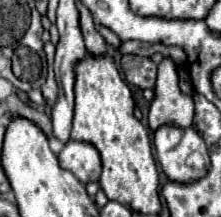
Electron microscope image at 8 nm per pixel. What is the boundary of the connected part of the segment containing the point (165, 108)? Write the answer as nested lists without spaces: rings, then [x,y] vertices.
[[[163,59],[159,63],[157,81],[153,87],[153,101],[148,111],[148,126],[157,131],[161,125],[173,127],[191,127],[193,123],[193,97],[185,95],[179,89],[175,63],[171,59]]]

